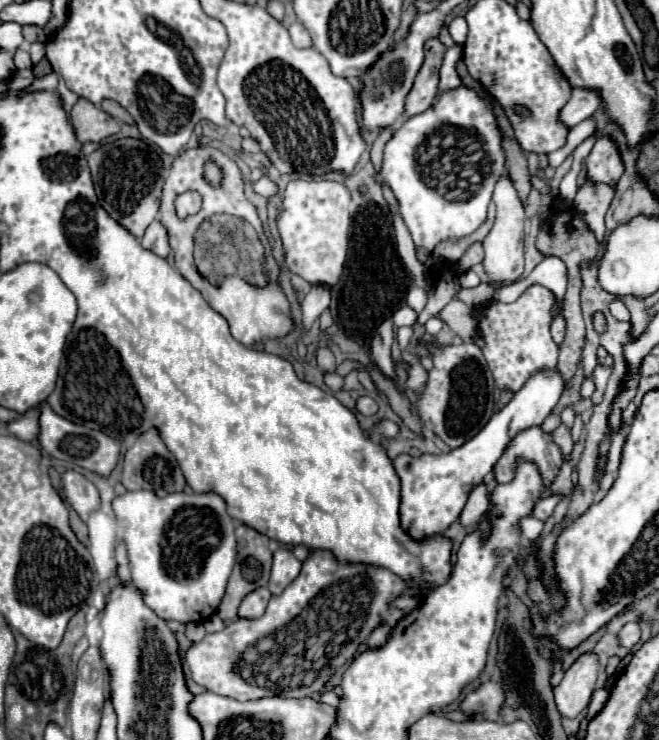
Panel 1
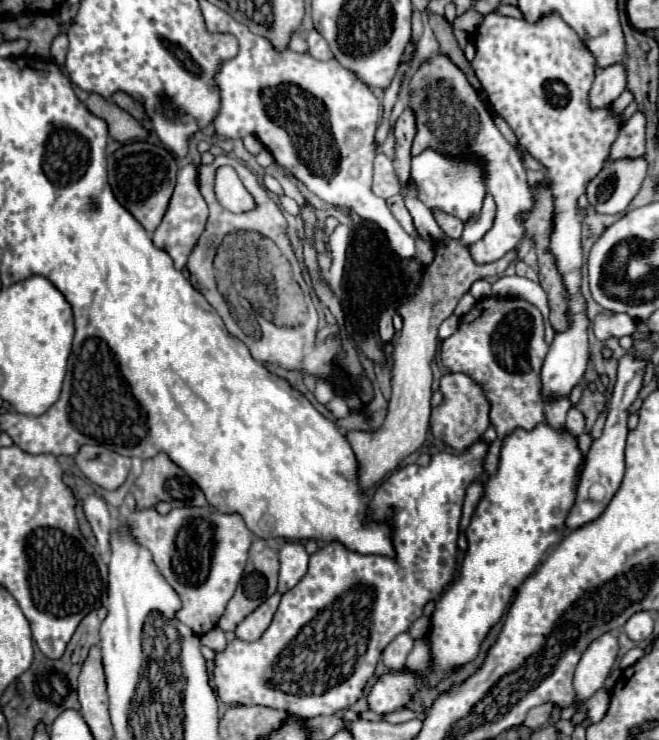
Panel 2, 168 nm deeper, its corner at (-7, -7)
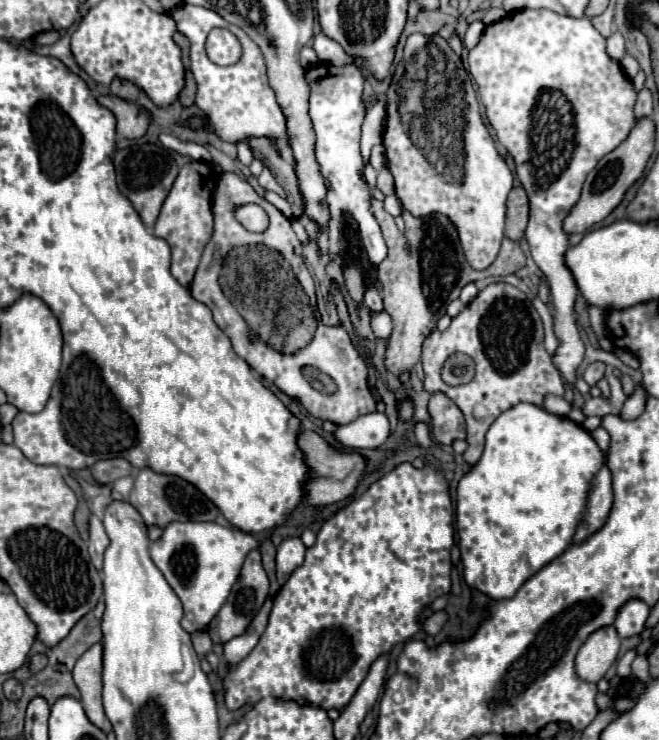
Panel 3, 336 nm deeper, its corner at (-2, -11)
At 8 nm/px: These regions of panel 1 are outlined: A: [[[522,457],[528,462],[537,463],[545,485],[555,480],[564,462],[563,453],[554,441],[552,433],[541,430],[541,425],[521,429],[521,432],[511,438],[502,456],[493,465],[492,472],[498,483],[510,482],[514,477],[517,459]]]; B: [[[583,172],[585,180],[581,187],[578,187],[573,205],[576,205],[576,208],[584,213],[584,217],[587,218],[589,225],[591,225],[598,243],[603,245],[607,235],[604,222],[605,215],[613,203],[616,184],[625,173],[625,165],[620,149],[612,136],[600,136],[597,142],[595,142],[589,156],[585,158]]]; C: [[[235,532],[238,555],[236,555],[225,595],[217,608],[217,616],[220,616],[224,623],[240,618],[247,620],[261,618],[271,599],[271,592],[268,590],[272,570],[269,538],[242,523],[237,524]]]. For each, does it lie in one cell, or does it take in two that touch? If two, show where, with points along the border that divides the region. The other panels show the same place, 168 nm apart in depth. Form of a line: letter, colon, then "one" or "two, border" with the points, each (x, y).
A: one
B: two, border (584, 176), (593, 181), (603, 181), (615, 185)
C: two, border (267, 587), (261, 586), (253, 589), (240, 602), (237, 608), (238, 618)

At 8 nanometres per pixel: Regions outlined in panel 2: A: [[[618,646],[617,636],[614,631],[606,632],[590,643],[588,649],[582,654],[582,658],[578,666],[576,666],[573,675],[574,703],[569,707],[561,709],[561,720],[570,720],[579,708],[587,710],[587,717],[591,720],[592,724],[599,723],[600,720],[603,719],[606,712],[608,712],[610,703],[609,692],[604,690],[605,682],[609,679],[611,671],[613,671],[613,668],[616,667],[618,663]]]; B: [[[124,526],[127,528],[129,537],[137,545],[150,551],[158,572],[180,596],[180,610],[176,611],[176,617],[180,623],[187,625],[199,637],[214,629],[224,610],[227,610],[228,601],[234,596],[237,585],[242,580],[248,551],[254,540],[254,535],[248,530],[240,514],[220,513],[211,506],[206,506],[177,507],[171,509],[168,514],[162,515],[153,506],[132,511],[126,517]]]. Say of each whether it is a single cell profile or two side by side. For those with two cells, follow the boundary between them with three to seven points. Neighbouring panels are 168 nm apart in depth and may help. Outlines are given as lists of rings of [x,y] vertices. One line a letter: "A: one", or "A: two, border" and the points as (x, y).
A: two, border (603, 689), (590, 696), (580, 707)
B: one

